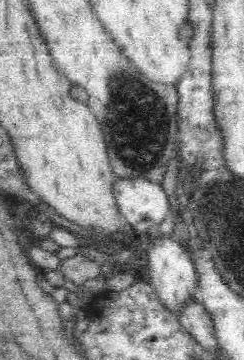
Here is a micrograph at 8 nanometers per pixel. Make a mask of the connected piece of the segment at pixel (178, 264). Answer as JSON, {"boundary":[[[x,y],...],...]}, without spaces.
{"boundary":[[[170,235],[157,236],[153,240],[149,240],[147,249],[147,260],[149,268],[150,283],[153,285],[153,290],[157,293],[161,303],[165,308],[171,309],[173,313],[177,314],[189,299],[193,299],[195,290],[196,270],[193,264],[193,259],[189,250],[175,242]]]}

